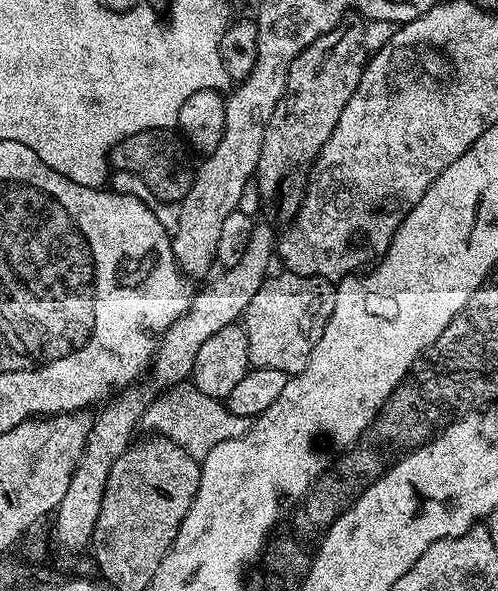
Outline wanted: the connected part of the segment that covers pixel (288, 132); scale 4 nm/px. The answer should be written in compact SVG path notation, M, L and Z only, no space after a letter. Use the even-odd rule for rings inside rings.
M343 20L312 40L312 44L308 44L308 48L292 60L284 96L280 96L280 104L276 104L276 112L272 112L268 128L264 128L256 185L262 196L282 193L278 210L286 220L298 213L303 196L300 183L309 175L328 136L332 136L332 128L336 128L340 112L344 112L352 92L356 92L360 84L362 71L366 69L366 27L361 21L350 21ZM297 186L298 190L294 190Z

